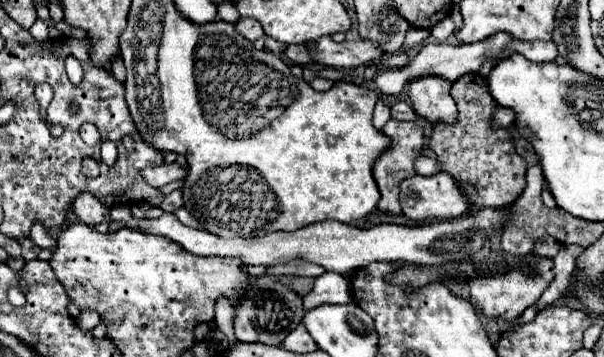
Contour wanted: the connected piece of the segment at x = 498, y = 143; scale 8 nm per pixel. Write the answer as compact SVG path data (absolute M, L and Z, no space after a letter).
M470 73L452 85L450 95L458 105L458 123L436 125L428 149L432 149L440 161L440 171L454 177L456 183L460 181L458 187L468 197L468 215L474 215L484 207L506 209L526 187L526 161L516 153L506 129L490 127L496 103L488 91L488 83L480 73Z

